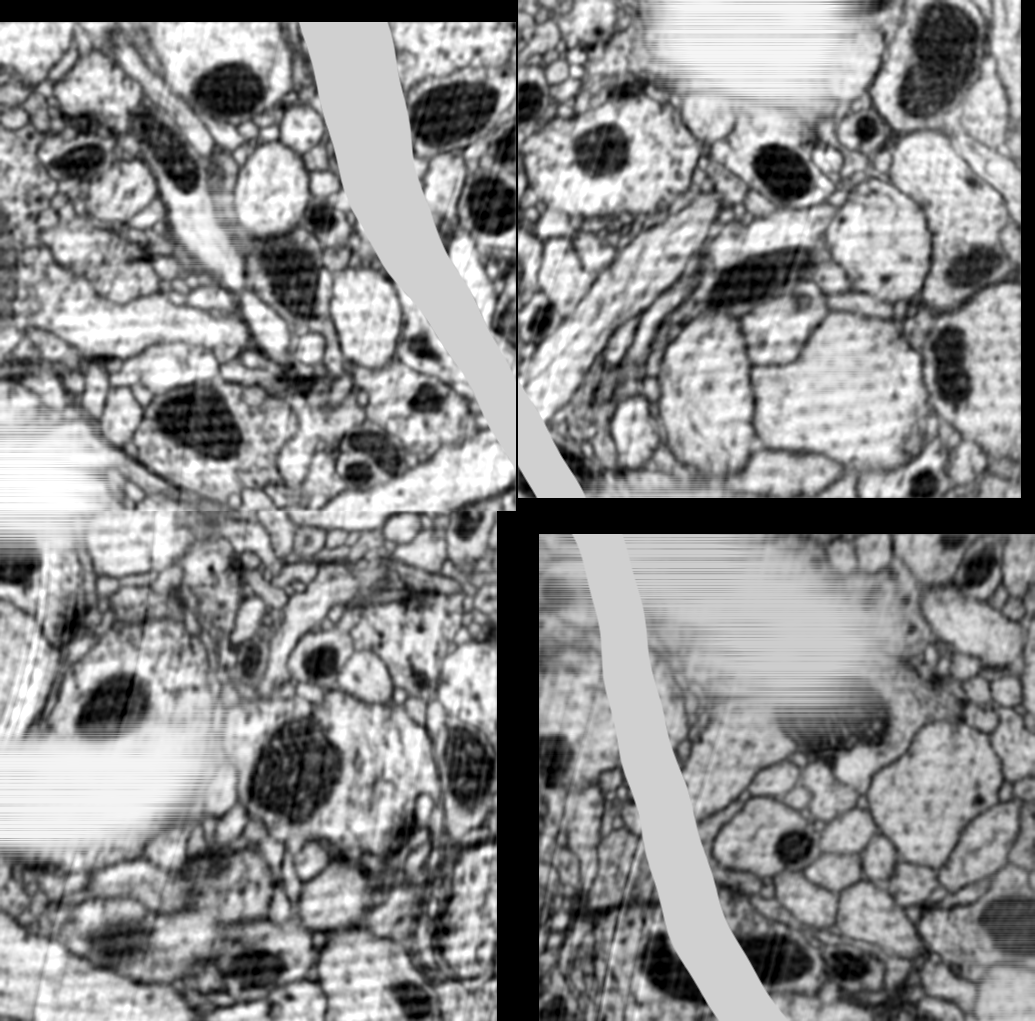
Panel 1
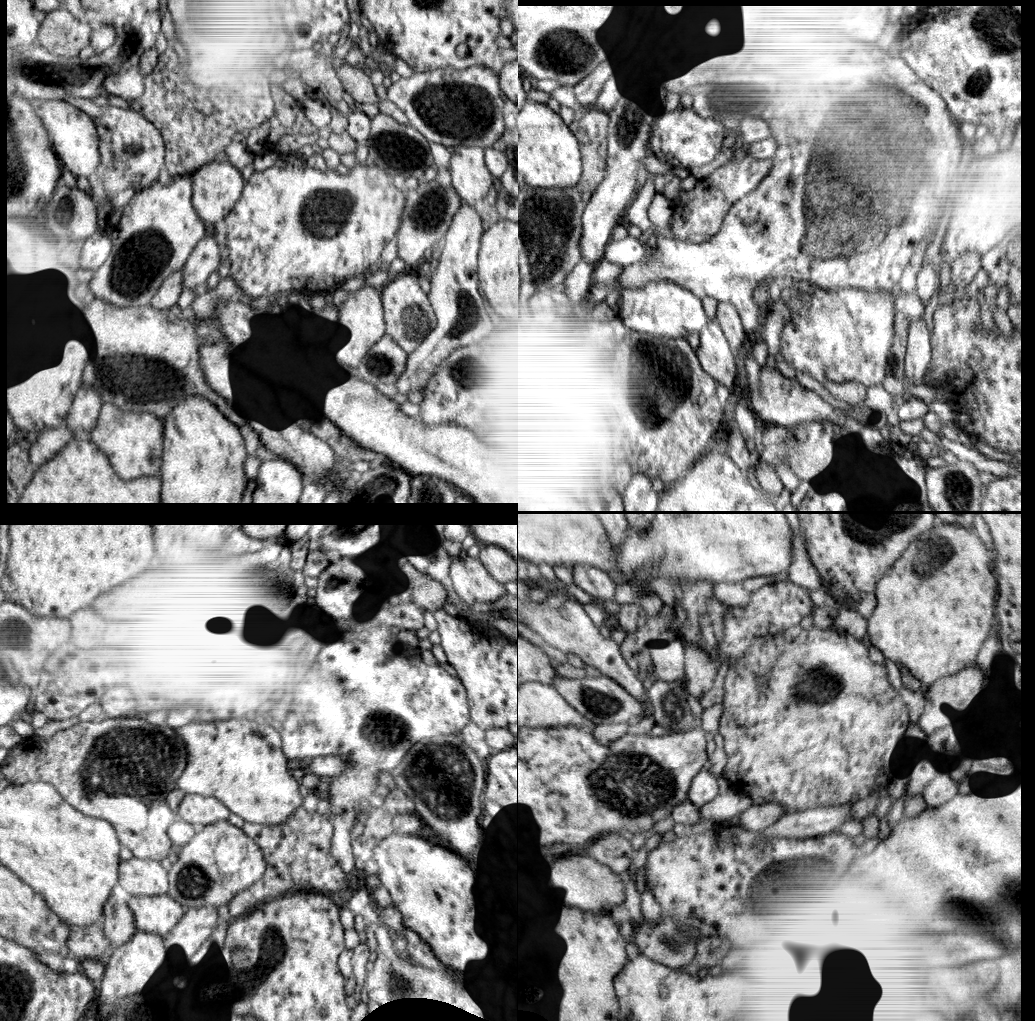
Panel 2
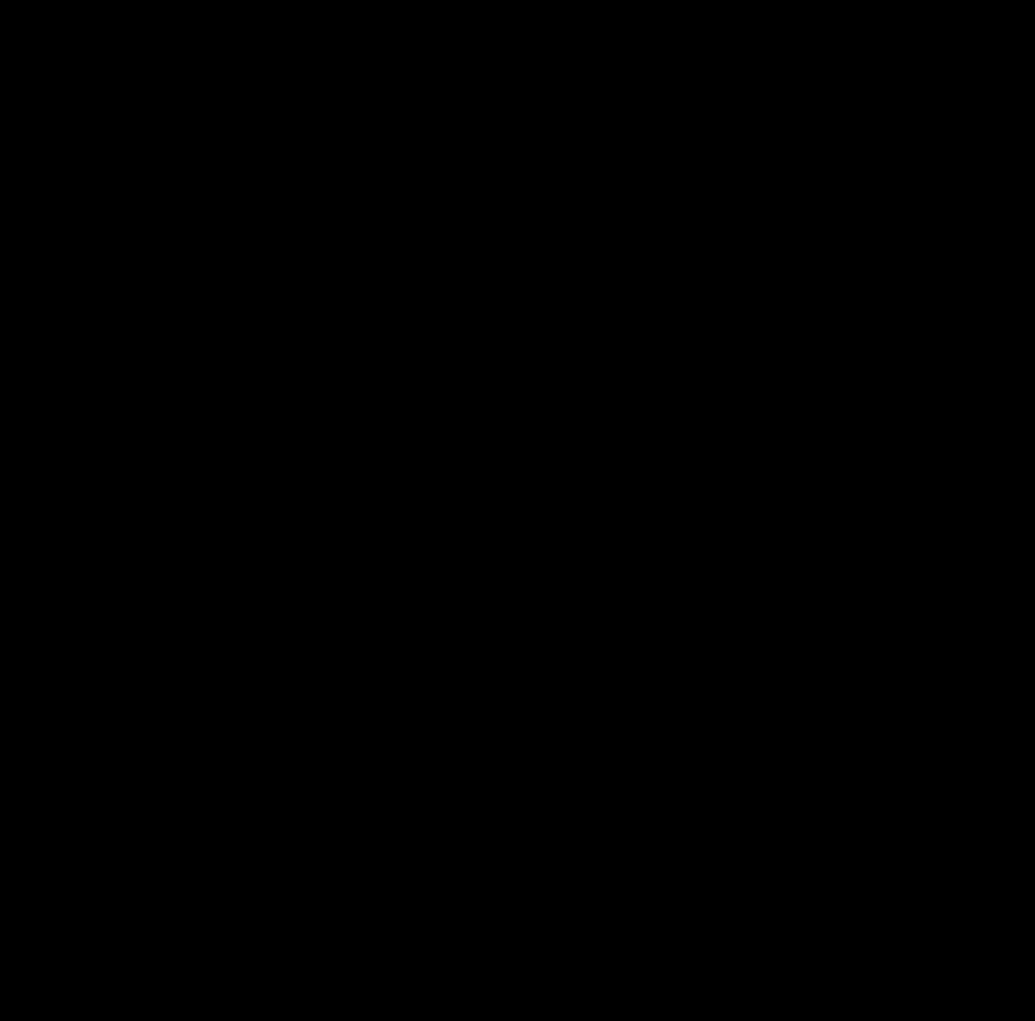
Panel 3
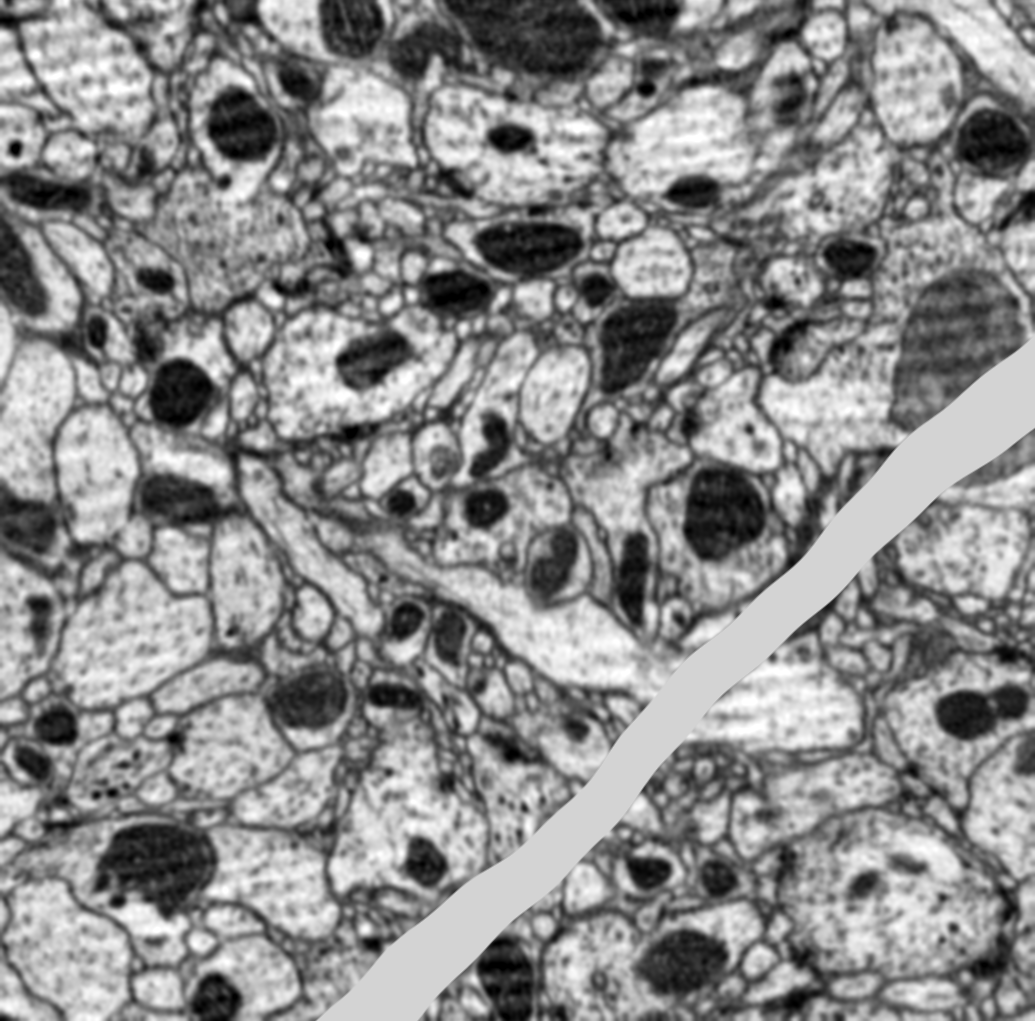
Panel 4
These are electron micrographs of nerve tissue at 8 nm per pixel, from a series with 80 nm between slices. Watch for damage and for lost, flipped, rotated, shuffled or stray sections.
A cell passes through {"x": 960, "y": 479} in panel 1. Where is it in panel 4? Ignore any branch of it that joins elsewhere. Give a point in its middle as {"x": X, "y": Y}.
{"x": 10, "y": 712}

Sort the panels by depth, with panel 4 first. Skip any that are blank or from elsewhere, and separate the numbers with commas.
4, 2, 1

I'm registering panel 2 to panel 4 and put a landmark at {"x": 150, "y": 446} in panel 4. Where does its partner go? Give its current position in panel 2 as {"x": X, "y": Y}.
{"x": 98, "y": 320}

